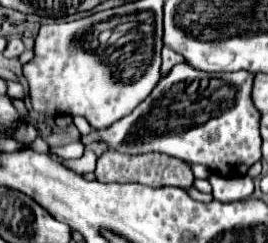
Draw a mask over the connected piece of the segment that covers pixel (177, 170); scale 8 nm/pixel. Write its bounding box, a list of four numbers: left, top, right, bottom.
[94,151,194,187]

